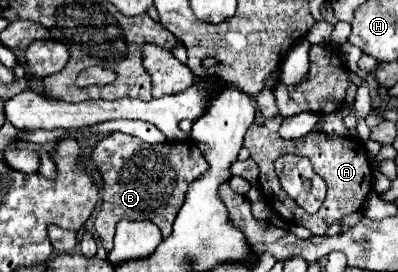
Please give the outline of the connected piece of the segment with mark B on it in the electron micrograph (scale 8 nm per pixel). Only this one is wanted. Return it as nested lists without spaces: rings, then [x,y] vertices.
[[[123,132],[103,138],[93,150],[93,162],[105,182],[103,204],[95,216],[95,232],[105,250],[113,248],[115,224],[119,220],[151,220],[159,226],[163,238],[167,238],[189,184],[207,170],[207,162],[195,142],[165,140],[161,144],[147,144]]]

